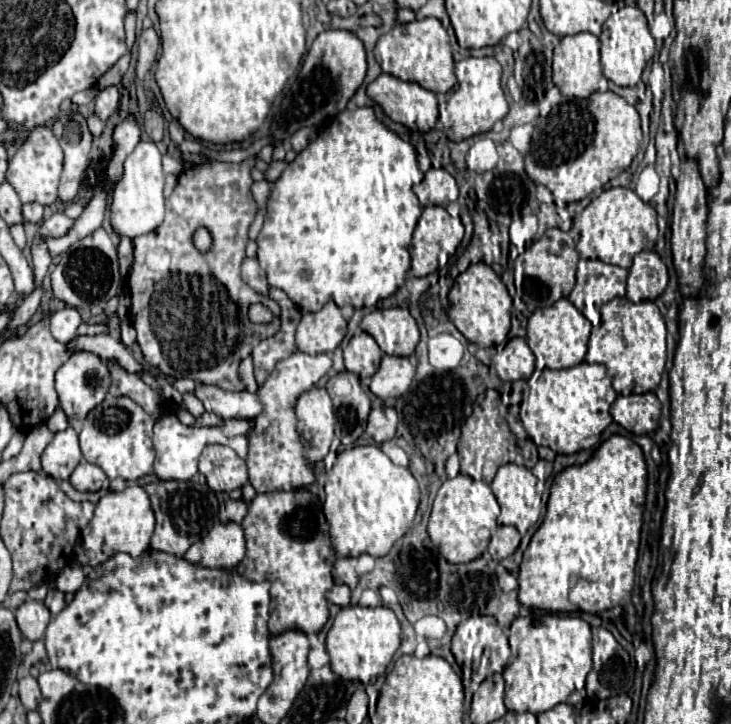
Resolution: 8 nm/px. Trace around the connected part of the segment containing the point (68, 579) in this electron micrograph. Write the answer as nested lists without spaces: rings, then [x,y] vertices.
[[[74,562],[60,570],[56,578],[56,588],[60,592],[76,592],[82,586],[82,582],[84,582],[84,570],[78,562]]]

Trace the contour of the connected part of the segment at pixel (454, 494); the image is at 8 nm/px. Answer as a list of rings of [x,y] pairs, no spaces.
[[[458,474],[456,478],[446,480],[440,486],[434,498],[434,506],[428,522],[428,534],[434,546],[450,564],[472,562],[486,550],[494,528],[498,528],[496,524],[498,512],[500,506],[486,482],[478,482],[470,476]]]

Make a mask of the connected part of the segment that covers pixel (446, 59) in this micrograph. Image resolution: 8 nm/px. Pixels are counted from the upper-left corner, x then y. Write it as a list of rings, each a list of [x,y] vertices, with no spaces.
[[[424,18],[408,24],[396,24],[388,34],[378,38],[374,56],[376,56],[376,62],[382,66],[382,72],[392,74],[406,82],[416,82],[430,92],[436,92],[436,94],[448,92],[456,84],[452,46],[438,18]]]

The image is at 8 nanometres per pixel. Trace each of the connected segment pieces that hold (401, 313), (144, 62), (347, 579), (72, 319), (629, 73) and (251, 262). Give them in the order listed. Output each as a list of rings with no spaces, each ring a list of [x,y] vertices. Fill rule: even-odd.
[[[376,308],[362,318],[360,328],[368,332],[384,354],[410,356],[420,340],[416,320],[406,308]]]
[[[154,28],[142,30],[140,36],[136,38],[138,44],[138,64],[136,64],[136,76],[144,78],[152,66],[152,62],[156,60],[158,54],[158,46],[160,46],[160,38],[156,34]]]
[[[338,558],[338,560],[334,562],[332,576],[334,576],[334,582],[336,582],[336,584],[346,584],[346,586],[350,586],[350,588],[354,590],[356,584],[358,584],[356,558]]]
[[[66,306],[66,308],[62,308],[62,310],[52,314],[52,318],[50,318],[50,332],[52,332],[52,336],[58,342],[66,344],[66,342],[70,342],[76,336],[76,330],[78,330],[80,322],[82,320],[80,320],[78,310]]]
[[[624,6],[612,14],[602,26],[600,42],[602,42],[600,52],[602,52],[604,76],[618,86],[636,86],[642,78],[646,64],[652,60],[656,52],[654,38],[646,24],[646,16],[638,6]]]
[[[244,258],[244,262],[242,262],[242,270],[240,270],[240,274],[242,274],[242,280],[248,284],[248,286],[252,286],[256,292],[260,292],[260,294],[268,294],[268,282],[266,282],[266,272],[260,268],[260,264],[258,264],[258,260],[256,258]]]

